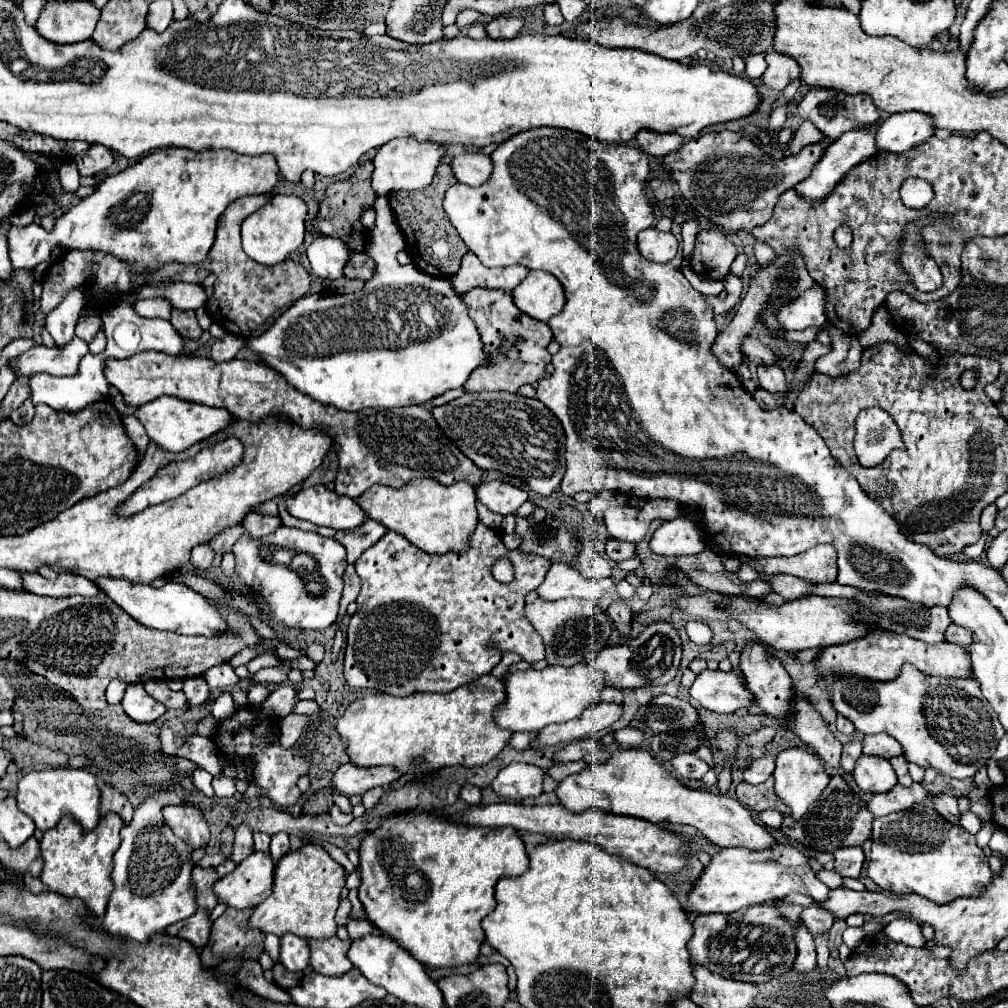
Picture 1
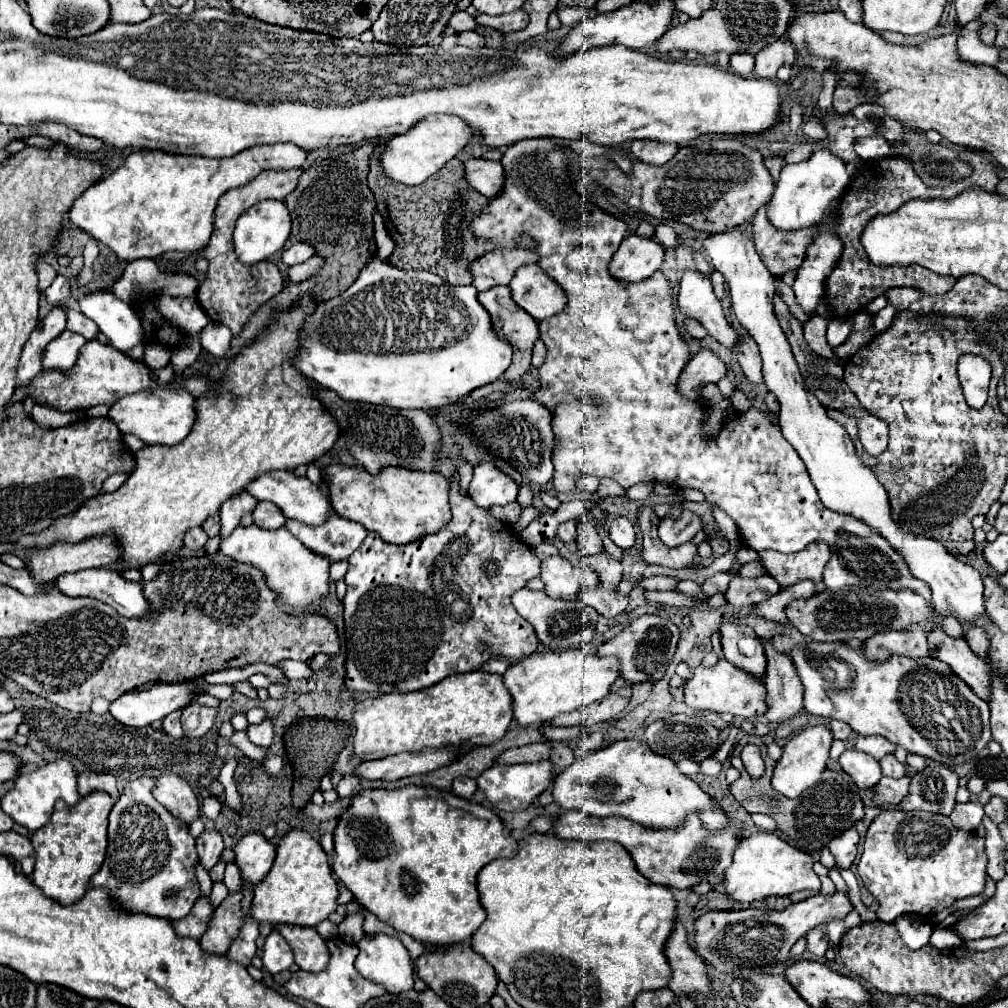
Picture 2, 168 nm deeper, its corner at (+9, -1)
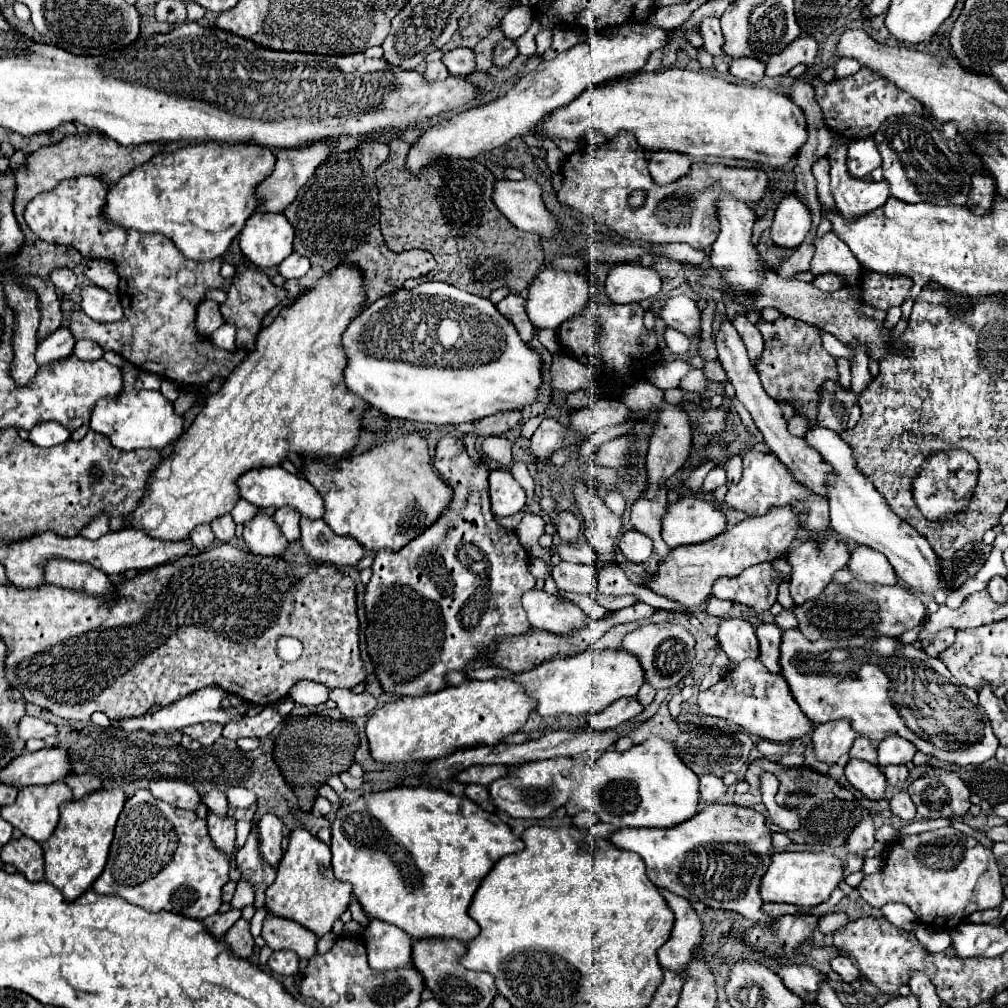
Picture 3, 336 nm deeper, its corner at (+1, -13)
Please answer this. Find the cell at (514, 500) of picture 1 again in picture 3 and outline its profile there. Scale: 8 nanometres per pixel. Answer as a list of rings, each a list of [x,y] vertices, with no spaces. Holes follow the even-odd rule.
[[[492,470],[488,480],[494,516],[510,516],[526,506],[526,494],[522,486],[512,478],[508,470]]]

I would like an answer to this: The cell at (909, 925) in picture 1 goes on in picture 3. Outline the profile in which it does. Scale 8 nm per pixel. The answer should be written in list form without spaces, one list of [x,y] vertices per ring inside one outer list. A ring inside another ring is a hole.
[[[916,924],[916,928],[912,930],[920,942],[920,946],[930,952],[930,954],[936,954],[936,952],[942,952],[950,946],[950,938],[948,938],[948,932],[944,930],[936,930],[932,926],[924,926],[924,924]]]

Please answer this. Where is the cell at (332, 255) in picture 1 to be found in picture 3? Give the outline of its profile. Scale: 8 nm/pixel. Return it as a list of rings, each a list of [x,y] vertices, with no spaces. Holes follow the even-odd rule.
[[[292,252],[286,260],[282,260],[280,264],[278,264],[278,270],[280,270],[280,274],[284,276],[284,278],[302,278],[308,270],[310,270],[310,262],[308,262],[308,258],[304,258],[304,256],[300,256],[298,252]]]

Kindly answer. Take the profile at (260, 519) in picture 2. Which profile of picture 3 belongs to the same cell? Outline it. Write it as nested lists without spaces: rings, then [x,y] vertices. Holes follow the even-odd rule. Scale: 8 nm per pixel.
[[[278,508],[274,514],[274,522],[276,526],[282,530],[282,534],[294,542],[300,538],[300,514],[296,514],[296,510],[288,510],[288,508]]]

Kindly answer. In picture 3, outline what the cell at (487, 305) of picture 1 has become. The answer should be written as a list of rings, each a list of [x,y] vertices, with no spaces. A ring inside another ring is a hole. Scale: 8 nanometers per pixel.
[[[512,294],[510,298],[500,300],[500,302],[496,304],[496,308],[500,310],[500,314],[502,314],[504,318],[508,318],[508,320],[516,326],[516,330],[518,330],[522,342],[530,344],[532,338],[534,338],[534,334],[536,334],[536,328],[532,326],[530,318],[528,318],[528,314],[526,314],[526,310],[524,310],[524,298],[522,298],[520,294]]]

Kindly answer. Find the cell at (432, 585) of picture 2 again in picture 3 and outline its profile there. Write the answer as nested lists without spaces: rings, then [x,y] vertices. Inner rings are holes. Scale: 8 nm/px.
[[[444,436],[436,446],[434,468],[438,470],[440,478],[454,490],[452,506],[444,512],[444,518],[440,518],[436,526],[430,526],[424,534],[420,534],[420,538],[414,538],[408,546],[404,546],[404,550],[398,550],[396,554],[392,554],[390,550],[376,552],[370,566],[372,576],[364,590],[364,608],[368,620],[368,656],[374,662],[374,672],[380,688],[386,694],[394,694],[400,698],[418,698],[444,690],[448,672],[466,670],[478,658],[488,658],[490,654],[494,654],[502,638],[522,636],[528,634],[532,628],[524,614],[524,608],[520,606],[520,596],[536,586],[536,578],[528,570],[528,552],[520,544],[516,532],[502,528],[490,512],[490,466],[486,462],[482,462],[482,466],[474,466],[464,442],[460,438]]]

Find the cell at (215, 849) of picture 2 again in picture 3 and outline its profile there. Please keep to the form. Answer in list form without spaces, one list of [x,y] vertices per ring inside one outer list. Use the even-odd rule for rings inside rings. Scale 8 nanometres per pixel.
[[[208,812],[208,832],[210,832],[214,846],[220,852],[224,852],[230,860],[234,860],[234,840],[236,840],[234,820],[232,818],[218,818],[212,812]]]

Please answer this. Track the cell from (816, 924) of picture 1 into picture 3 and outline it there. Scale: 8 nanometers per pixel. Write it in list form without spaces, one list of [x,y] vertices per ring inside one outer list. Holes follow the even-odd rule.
[[[836,956],[836,958],[832,958],[832,960],[830,960],[830,966],[832,966],[832,970],[834,970],[838,976],[842,976],[844,982],[852,982],[852,980],[856,980],[856,978],[860,976],[860,972],[854,968],[854,962],[852,962],[850,958],[846,958],[846,956]]]

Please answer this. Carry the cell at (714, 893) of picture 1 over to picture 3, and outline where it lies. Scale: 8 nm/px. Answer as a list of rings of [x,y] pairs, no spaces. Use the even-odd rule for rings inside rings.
[[[776,852],[766,874],[760,880],[758,894],[762,902],[786,902],[802,908],[818,906],[828,900],[832,890],[844,878],[842,860],[824,852]]]

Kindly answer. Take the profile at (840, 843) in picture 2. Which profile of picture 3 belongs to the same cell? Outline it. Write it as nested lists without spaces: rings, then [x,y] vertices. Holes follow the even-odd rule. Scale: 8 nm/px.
[[[864,818],[864,822],[860,822],[860,826],[856,826],[856,830],[852,830],[852,834],[848,836],[848,842],[844,844],[848,854],[856,854],[858,858],[864,858],[864,852],[868,848],[874,846],[874,822],[872,818]]]

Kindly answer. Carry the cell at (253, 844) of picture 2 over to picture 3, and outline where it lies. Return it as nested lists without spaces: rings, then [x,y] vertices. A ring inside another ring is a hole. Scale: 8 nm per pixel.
[[[264,814],[260,818],[260,822],[258,822],[258,850],[260,850],[260,856],[274,868],[282,860],[282,848],[280,848],[282,832],[284,832],[284,826],[274,814]]]

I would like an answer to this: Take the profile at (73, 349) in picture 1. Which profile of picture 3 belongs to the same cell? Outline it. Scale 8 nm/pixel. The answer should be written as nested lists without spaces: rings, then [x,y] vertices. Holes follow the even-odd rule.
[[[78,340],[74,346],[74,356],[78,360],[98,360],[102,358],[102,348],[92,340]]]

